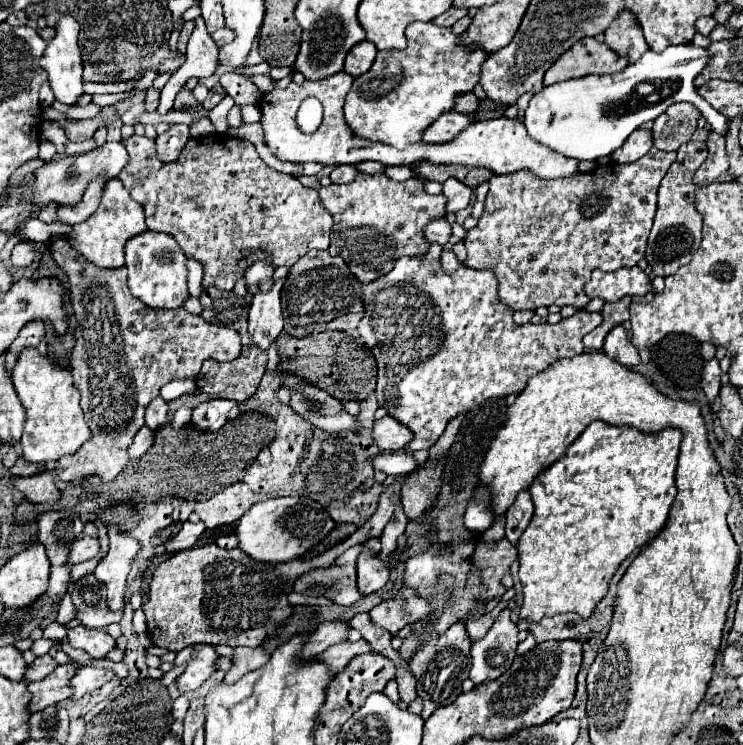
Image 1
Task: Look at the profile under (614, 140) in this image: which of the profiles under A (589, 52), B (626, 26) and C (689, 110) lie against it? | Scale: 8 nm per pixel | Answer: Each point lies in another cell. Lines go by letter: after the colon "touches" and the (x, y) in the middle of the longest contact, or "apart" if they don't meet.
A: touches (588, 74)
B: touches (640, 57)
C: touches (679, 102)

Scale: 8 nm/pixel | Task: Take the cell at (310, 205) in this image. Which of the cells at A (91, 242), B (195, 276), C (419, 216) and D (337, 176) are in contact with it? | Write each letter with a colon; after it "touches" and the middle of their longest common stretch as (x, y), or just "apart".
A: touches (134, 200)
B: touches (199, 263)
C: touches (330, 216)
D: apart

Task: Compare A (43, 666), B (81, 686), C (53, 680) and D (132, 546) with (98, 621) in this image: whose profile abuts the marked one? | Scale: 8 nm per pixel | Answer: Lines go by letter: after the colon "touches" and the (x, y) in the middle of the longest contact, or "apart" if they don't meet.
A: apart
B: apart
C: apart
D: touches (105, 599)

